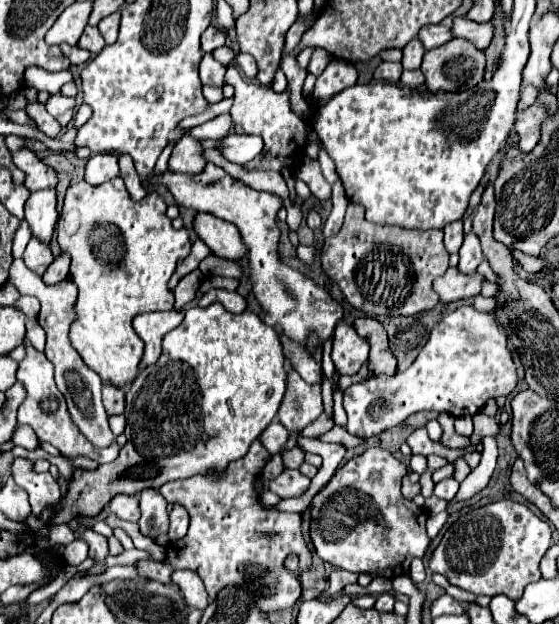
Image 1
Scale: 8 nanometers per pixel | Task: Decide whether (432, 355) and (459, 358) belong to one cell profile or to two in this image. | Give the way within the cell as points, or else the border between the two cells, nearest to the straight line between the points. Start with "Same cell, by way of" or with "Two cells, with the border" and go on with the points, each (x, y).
Same cell, by way of (444, 362)

